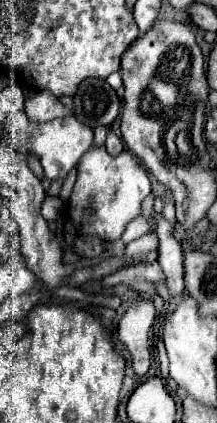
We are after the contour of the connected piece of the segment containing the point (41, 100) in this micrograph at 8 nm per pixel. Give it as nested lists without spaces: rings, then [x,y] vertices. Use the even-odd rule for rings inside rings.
[[[39,92],[33,100],[25,102],[25,114],[31,124],[45,124],[55,118],[71,116],[71,110],[67,110],[57,96],[49,92]]]

